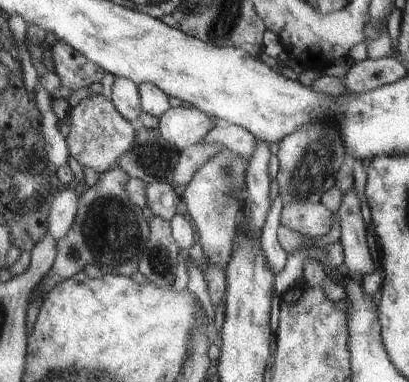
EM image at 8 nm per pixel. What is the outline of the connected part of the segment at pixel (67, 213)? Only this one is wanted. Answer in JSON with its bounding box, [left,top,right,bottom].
[48,187,78,241]

